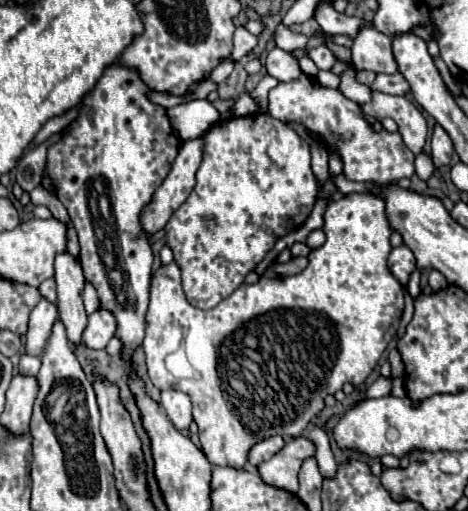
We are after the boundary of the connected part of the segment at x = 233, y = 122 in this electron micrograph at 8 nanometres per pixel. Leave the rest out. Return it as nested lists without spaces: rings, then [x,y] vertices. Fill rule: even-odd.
[[[256,113],[256,115],[250,115],[250,117],[230,117],[230,119],[224,119],[224,121],[218,121],[202,139],[204,139],[204,157],[202,157],[202,163],[196,171],[196,185],[194,185],[192,193],[188,195],[188,199],[172,215],[172,219],[164,227],[164,233],[166,233],[166,245],[172,249],[174,261],[178,263],[178,267],[182,271],[182,289],[184,289],[184,295],[186,295],[188,303],[198,307],[198,309],[212,309],[222,299],[226,299],[234,289],[238,289],[244,283],[244,277],[264,259],[264,255],[274,247],[274,243],[280,237],[288,235],[292,229],[298,229],[306,221],[306,217],[310,215],[310,211],[314,207],[320,185],[318,185],[316,175],[310,167],[310,145],[294,129],[286,127],[282,121],[270,117],[268,113]]]

